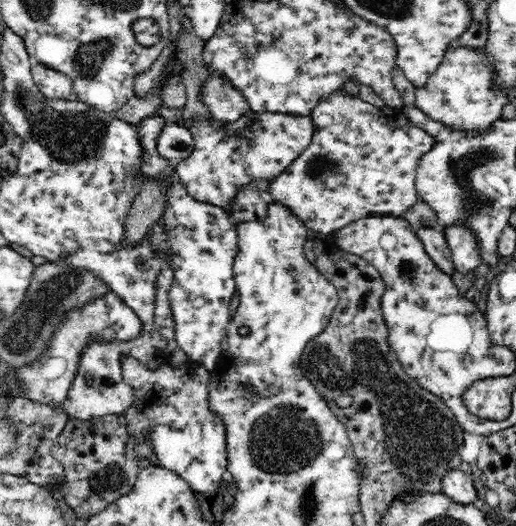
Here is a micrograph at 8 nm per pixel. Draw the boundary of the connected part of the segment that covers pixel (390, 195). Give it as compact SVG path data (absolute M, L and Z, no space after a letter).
M342 88L331 91L327 97L320 99L320 103L313 109L310 115L314 120L314 125L317 127L311 144L297 159L294 159L294 163L290 165L281 175L274 177L269 181L268 194L273 201L279 201L284 203L287 207L290 207L291 211L294 211L295 215L298 215L302 220L303 225L307 226L307 229L311 232L318 232L321 236L327 234L336 234L342 227L349 225L351 222L359 221L365 217L387 215L390 217L401 217L407 209L410 209L418 201L418 193L416 188L416 169L422 155L425 155L431 149L437 145L438 139L435 139L434 135L428 133L415 125L407 116L405 116L402 106L395 109L391 109L388 106L379 108L372 105L370 102L365 102L359 98L358 95L349 95Z

